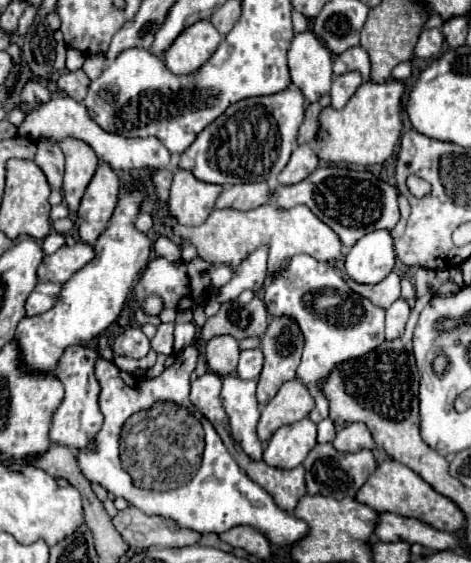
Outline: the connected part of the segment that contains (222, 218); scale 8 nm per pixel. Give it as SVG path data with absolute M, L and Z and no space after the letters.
M153 169L151 171L151 185L155 187L157 201L163 203L163 207L157 211L159 221L161 221L161 225L169 227L175 237L179 237L187 243L193 243L197 247L197 253L201 257L205 257L207 261L237 265L237 261L241 261L241 257L245 257L245 253L253 251L261 243L269 245L269 261L267 261L269 273L277 271L281 267L283 259L291 259L301 253L307 253L307 255L315 257L317 261L343 259L339 237L323 221L319 221L305 205L297 205L291 209L281 209L277 205L261 205L261 207L249 209L249 211L225 207L225 209L213 209L209 213L209 217L197 227L183 225L177 221L177 217L167 207L171 179L173 179L173 173L169 169Z

